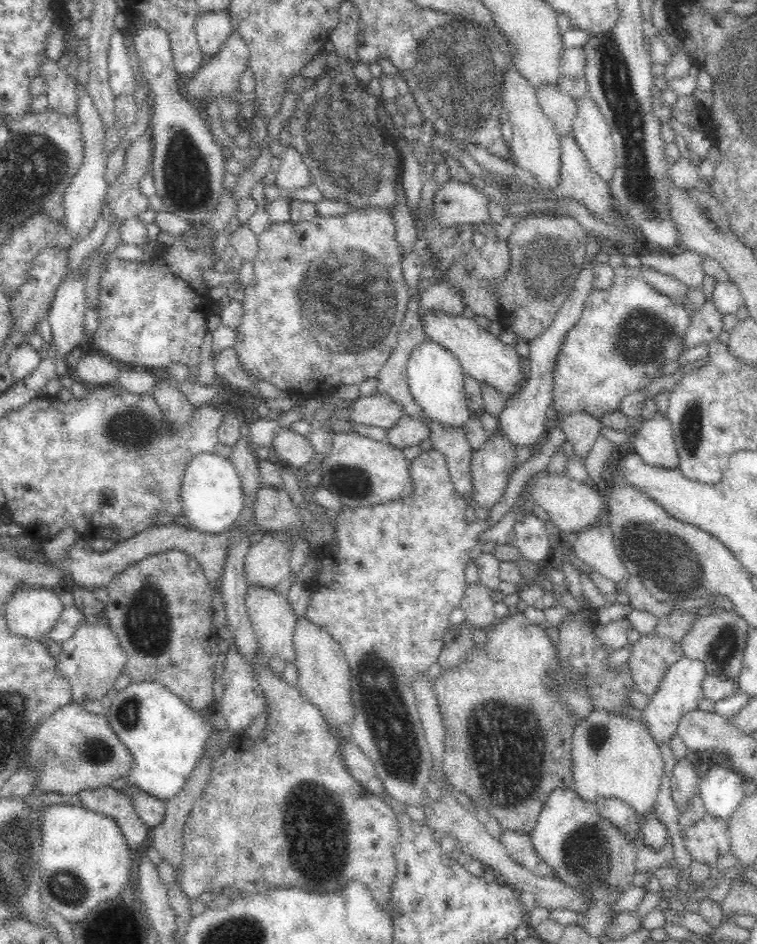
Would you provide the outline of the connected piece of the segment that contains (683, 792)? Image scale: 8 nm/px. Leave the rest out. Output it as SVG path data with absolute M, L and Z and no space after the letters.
M688 758L680 759L673 767L670 776L671 795L678 810L683 811L691 798L699 792L701 778Z

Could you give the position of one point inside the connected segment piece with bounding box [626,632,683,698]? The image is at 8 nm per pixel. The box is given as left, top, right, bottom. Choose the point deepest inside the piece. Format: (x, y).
(651, 657)

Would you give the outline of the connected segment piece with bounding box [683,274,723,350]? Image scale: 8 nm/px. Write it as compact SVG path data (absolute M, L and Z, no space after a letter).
M704 275L702 289L706 295L706 302L702 304L698 311L691 315L691 322L683 336L683 350L690 350L698 344L706 344L718 339L722 330L722 317L711 296L715 287L716 280L711 276Z

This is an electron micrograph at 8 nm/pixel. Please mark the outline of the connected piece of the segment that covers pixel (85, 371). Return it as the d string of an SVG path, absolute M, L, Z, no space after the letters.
M96 352L86 356L82 354L73 370L74 376L81 383L91 387L115 383L119 372L116 362L113 362L109 357L100 356Z

